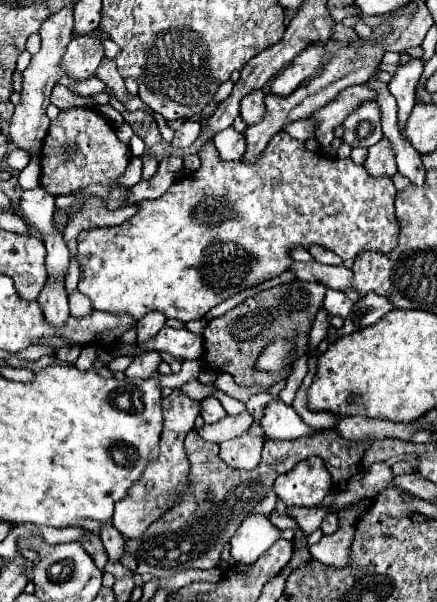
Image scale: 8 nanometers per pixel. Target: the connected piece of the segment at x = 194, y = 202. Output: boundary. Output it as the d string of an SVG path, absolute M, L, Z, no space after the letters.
M283 130L273 136L269 140L269 146L263 150L263 154L259 154L253 162L245 162L245 160L231 160L225 162L219 158L217 148L213 146L213 142L205 142L199 150L199 158L201 158L201 168L185 174L183 178L179 178L177 182L173 182L173 186L157 200L145 200L137 204L137 214L133 218L129 218L127 222L119 224L119 226L103 226L103 228L91 228L91 230L83 230L77 236L77 244L79 244L79 252L77 252L77 260L81 262L83 268L83 276L79 280L79 290L83 294L89 296L91 304L95 310L103 310L103 312L113 312L113 314L121 314L127 312L131 314L135 320L141 320L147 312L151 310L159 310L165 314L165 318L177 318L181 322L189 322L189 320L199 320L205 316L207 310L211 310L213 306L221 304L223 300L247 290L247 288L255 288L279 274L283 274L285 270L289 270L289 266L293 266L293 258L291 258L291 248L295 246L303 246L305 250L309 250L313 244L319 244L331 252L335 252L337 256L341 256L343 260L347 258L355 258L357 254L361 254L363 250L379 250L379 252L389 252L391 248L397 246L397 236L399 236L399 226L395 224L395 208L393 208L393 200L395 200L395 186L391 182L391 178L373 178L363 166L353 164L351 158L327 158L321 150L317 152L309 152L305 148L303 142L291 138L289 134L285 134Z

